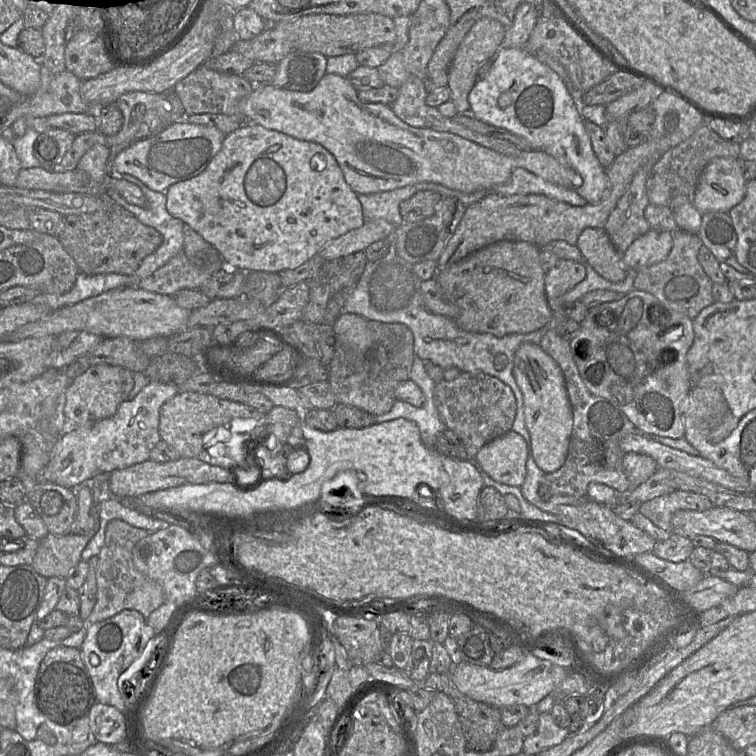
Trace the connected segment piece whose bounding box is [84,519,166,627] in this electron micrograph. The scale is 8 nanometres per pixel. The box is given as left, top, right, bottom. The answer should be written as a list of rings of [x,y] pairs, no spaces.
[[[120,519],[109,521],[96,566],[96,603],[91,614],[84,620],[85,627],[108,619],[125,609],[136,610],[147,618],[166,601],[162,586],[142,574],[135,567],[132,559],[135,544],[150,533],[148,530],[131,526]]]

